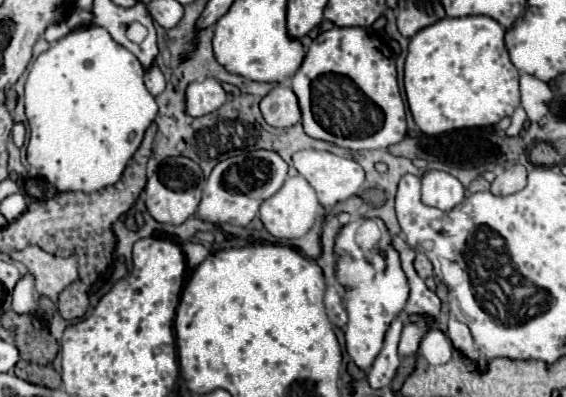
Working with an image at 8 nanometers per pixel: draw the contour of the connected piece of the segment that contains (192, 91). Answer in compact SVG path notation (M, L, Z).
M204 79L200 83L190 83L186 89L186 113L190 117L204 117L220 109L226 101L226 93L218 79Z

